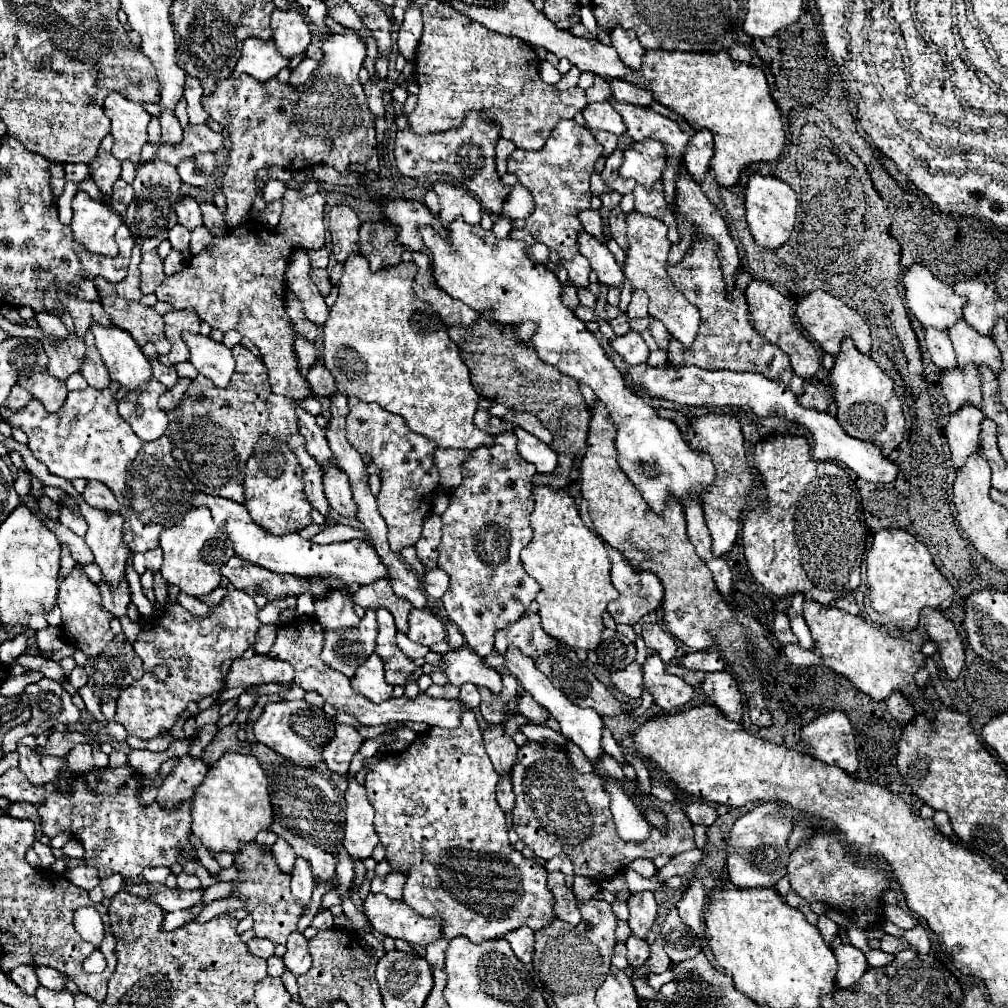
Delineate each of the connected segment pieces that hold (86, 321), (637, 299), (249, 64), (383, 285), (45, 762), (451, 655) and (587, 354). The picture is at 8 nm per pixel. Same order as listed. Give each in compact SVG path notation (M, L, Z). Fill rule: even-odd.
M64 292L58 294L58 300L66 306L70 316L74 318L74 328L76 328L76 334L80 338L90 330L90 322L94 322L94 320L98 320L100 324L110 322L110 318L102 310L100 302L86 302L86 300L80 300L76 296L68 296Z
M634 290L628 310L626 310L626 316L628 318L646 318L648 316L648 296L644 292Z
M248 38L242 48L242 56L236 64L236 70L232 76L250 74L256 80L264 82L274 78L282 68L290 64L288 58L284 58L276 46L274 40L260 40L260 38Z
M348 256L340 278L338 300L330 308L330 318L324 324L324 366L332 372L342 394L358 396L364 402L376 402L384 410L402 416L412 432L430 438L440 448L476 450L480 446L490 446L494 444L494 436L478 430L472 422L480 396L470 384L460 348L448 338L448 326L438 312L414 294L412 280L416 272L418 268L414 262L400 262L394 268L372 272L364 256Z
M18 744L18 754L20 754L20 764L18 768L26 774L26 778L30 780L30 784L34 786L44 786L48 782L52 782L62 768L66 768L66 760L64 758L56 758L56 756L36 756L32 748Z
M458 648L458 650L448 650L442 654L442 664L440 670L448 676L448 682L454 686L462 686L466 682L476 684L476 686L486 686L494 694L500 692L502 688L502 678L494 668L488 668L476 652L468 648Z
M462 218L446 226L446 238L432 226L418 226L418 232L426 248L432 252L434 280L448 296L462 300L480 314L490 312L492 320L500 326L534 322L536 330L530 342L540 360L556 366L566 376L572 376L594 390L596 398L612 416L618 432L618 464L656 514L662 514L668 496L676 496L678 500L686 500L686 494L690 492L702 496L702 490L714 480L714 466L710 458L704 456L704 452L692 452L678 426L672 420L660 418L650 404L626 386L620 370L608 360L596 336L588 332L586 324L562 304L562 284L556 274L528 258L526 242L498 238L492 230L466 224ZM636 464L654 466L658 476L646 478L642 472L636 472Z

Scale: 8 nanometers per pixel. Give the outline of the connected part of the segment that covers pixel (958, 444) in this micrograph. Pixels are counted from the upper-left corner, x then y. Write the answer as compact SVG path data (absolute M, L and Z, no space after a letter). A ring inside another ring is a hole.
M962 404L956 412L948 416L946 440L954 468L960 468L966 456L978 452L978 444L980 444L978 434L982 420L984 420L982 410L972 404Z

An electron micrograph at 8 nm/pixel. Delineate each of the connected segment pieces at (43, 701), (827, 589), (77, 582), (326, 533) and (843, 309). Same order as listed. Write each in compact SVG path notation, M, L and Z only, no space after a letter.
M42 678L40 682L26 686L24 694L28 696L32 716L24 726L14 726L4 734L4 754L16 750L18 740L24 736L40 736L54 724L70 726L80 720L80 710L72 704L70 694L54 680Z
M770 436L756 446L754 462L762 476L764 502L760 502L760 506L748 514L742 528L744 556L752 576L776 596L800 592L824 606L842 594L856 590L860 586L862 556L868 540L872 538L870 530L864 528L862 504L856 496L856 492L862 488L862 480L838 464L814 460L810 454L810 444L804 436Z
M74 568L64 580L60 580L58 586L58 606L62 610L62 634L66 636L66 642L82 650L86 656L98 656L102 648L114 638L110 630L110 612L106 612L100 604L100 590L98 584L90 582L88 576L82 572L82 568Z
M334 524L334 526L326 526L324 530L320 530L316 536L312 536L310 540L314 544L330 544L330 542L348 542L354 538L362 538L364 534L352 526L346 524Z
M814 290L810 292L796 308L796 322L818 342L818 346L836 356L838 354L838 348L840 348L840 342L844 338L852 338L854 340L854 346L860 350L860 352L870 352L870 344L872 344L872 338L870 338L870 328L868 324L864 322L864 318L854 312L852 308L848 308L842 300L834 298L832 294L828 292L822 292L822 290Z

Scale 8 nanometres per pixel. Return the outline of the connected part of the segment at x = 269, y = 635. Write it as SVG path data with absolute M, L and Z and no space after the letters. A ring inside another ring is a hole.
M260 626L254 640L254 650L258 654L270 654L274 640L276 640L276 626Z

